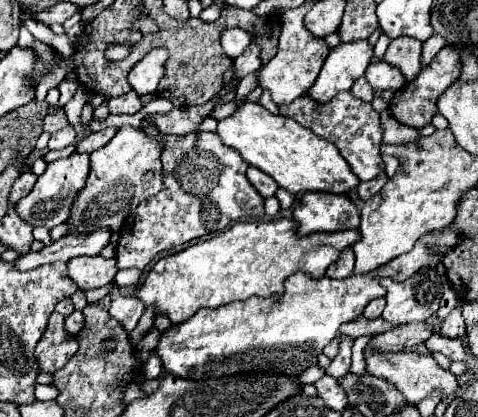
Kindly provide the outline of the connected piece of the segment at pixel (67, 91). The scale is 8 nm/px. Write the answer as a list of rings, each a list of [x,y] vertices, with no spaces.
[[[64,79],[58,85],[58,91],[60,91],[60,107],[64,107],[72,99],[72,95],[76,93],[76,89],[78,89],[78,81],[74,81],[74,79]]]

